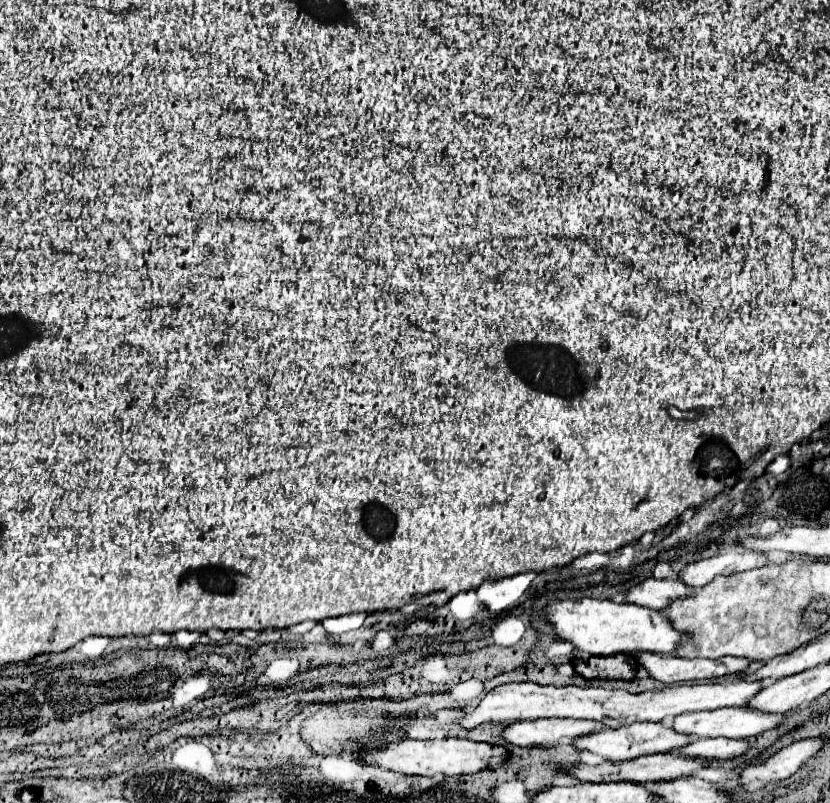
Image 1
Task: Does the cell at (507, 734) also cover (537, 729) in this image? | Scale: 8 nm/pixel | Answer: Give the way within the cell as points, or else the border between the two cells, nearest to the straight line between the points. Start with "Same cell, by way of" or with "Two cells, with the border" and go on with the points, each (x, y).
Same cell, by way of (523, 731)

